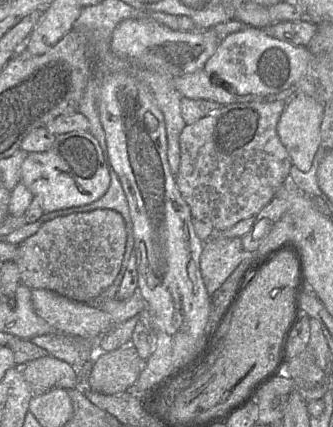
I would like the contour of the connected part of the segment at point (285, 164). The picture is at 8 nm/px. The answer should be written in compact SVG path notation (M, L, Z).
M253 101L245 103L233 103L222 106L219 110L212 114L209 114L195 123L186 124L181 132L179 138L180 145L180 165L178 172L175 174L175 181L179 188L179 191L189 205L191 215L193 219L201 220L207 224L211 224L215 231L224 231L237 222L249 218L255 217L260 210L265 207L275 196L277 191L286 183L289 177L289 170L292 165L291 159L284 145L281 143L277 134L277 124L283 110L286 107L288 101Z

